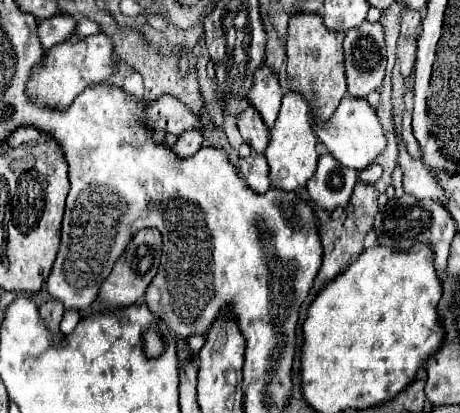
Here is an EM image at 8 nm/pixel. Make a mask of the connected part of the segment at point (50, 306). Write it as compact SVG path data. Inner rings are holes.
M48 300L40 306L40 314L42 314L46 326L54 332L60 330L60 320L62 320L62 314L64 314L64 306L60 306L60 304L62 302L58 302L58 300Z

